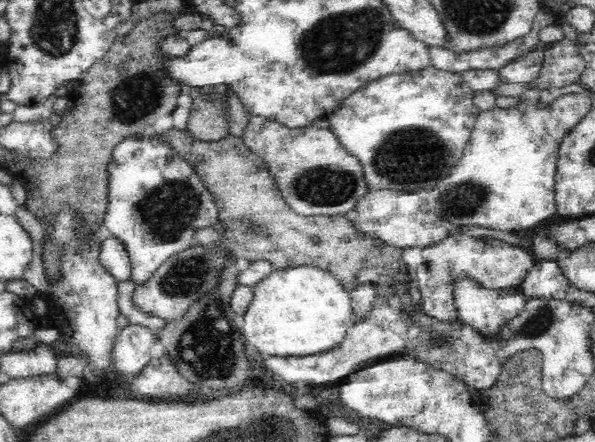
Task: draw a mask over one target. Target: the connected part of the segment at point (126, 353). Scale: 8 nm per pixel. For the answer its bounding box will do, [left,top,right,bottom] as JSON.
[109,322,160,374]

